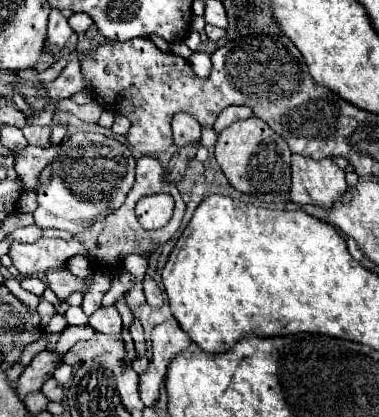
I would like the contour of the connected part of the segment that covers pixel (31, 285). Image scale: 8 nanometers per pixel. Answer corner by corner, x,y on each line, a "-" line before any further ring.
28,276
28,278
22,278
22,280
20,280
20,286
22,286
24,290
28,290
28,292
36,294
36,296
42,296
42,294
44,294
44,290
46,290
44,282
42,282
40,278
36,278
36,276

